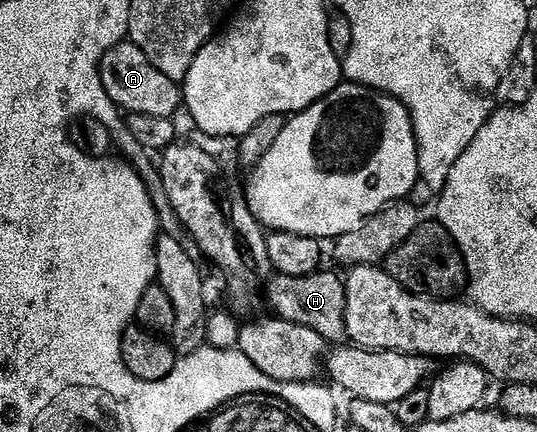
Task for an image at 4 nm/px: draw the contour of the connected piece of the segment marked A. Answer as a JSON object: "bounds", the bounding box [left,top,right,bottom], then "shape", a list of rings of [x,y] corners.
{"bounds":[100,42,181,118],"shape":[[[121,42],[113,46],[104,55],[104,61],[100,64],[100,77],[113,105],[117,109],[125,108],[125,113],[155,114],[158,118],[166,118],[175,117],[176,111],[181,111],[181,85],[175,80],[166,78],[166,74],[162,74],[158,66],[154,66],[154,62],[137,44]]]}

